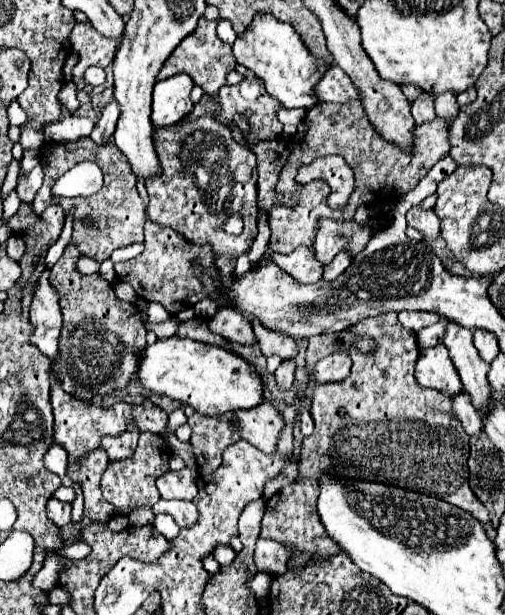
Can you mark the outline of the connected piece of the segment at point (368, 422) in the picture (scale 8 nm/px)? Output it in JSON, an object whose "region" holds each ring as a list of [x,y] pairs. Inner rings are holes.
{"region":[[[380,314],[376,318],[366,318],[364,322],[358,322],[356,326],[348,328],[350,334],[356,338],[368,336],[374,340],[374,352],[362,354],[356,348],[350,350],[352,354],[352,372],[348,378],[340,382],[330,384],[318,384],[312,394],[312,408],[310,414],[316,422],[314,434],[304,438],[302,442],[302,454],[300,454],[300,480],[292,486],[282,488],[276,492],[270,500],[266,500],[266,514],[262,518],[262,530],[260,538],[272,538],[284,546],[288,546],[292,552],[308,554],[310,560],[322,560],[330,558],[340,552],[340,546],[326,534],[320,516],[316,512],[316,500],[318,500],[318,484],[322,474],[330,474],[334,478],[346,478],[346,480],[368,480],[368,482],[382,482],[388,486],[402,486],[420,494],[436,496],[444,502],[450,502],[454,506],[460,506],[468,510],[478,522],[484,526],[488,524],[488,510],[476,502],[470,486],[468,486],[468,434],[464,432],[460,420],[456,418],[452,410],[452,398],[448,394],[440,394],[438,390],[422,388],[414,378],[414,366],[418,360],[418,344],[416,334],[400,326],[398,316],[392,314]]]}

